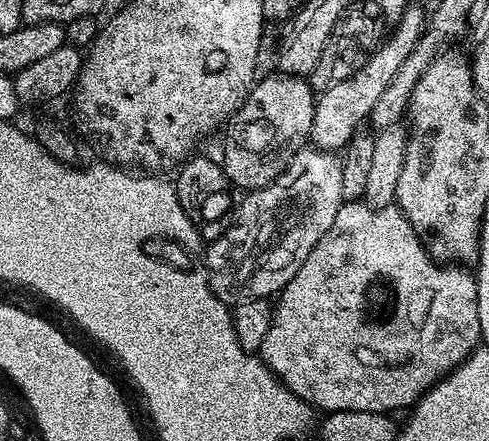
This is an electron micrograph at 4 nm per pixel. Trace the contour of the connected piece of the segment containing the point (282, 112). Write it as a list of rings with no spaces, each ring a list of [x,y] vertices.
[[[275,73],[267,79],[255,82],[244,105],[236,114],[230,116],[224,127],[226,144],[222,147],[220,162],[227,180],[233,186],[235,183],[236,186],[243,187],[243,192],[253,193],[261,187],[267,187],[269,183],[273,183],[276,177],[280,177],[286,166],[289,165],[291,157],[307,146],[312,129],[315,98],[316,93],[301,75]]]

